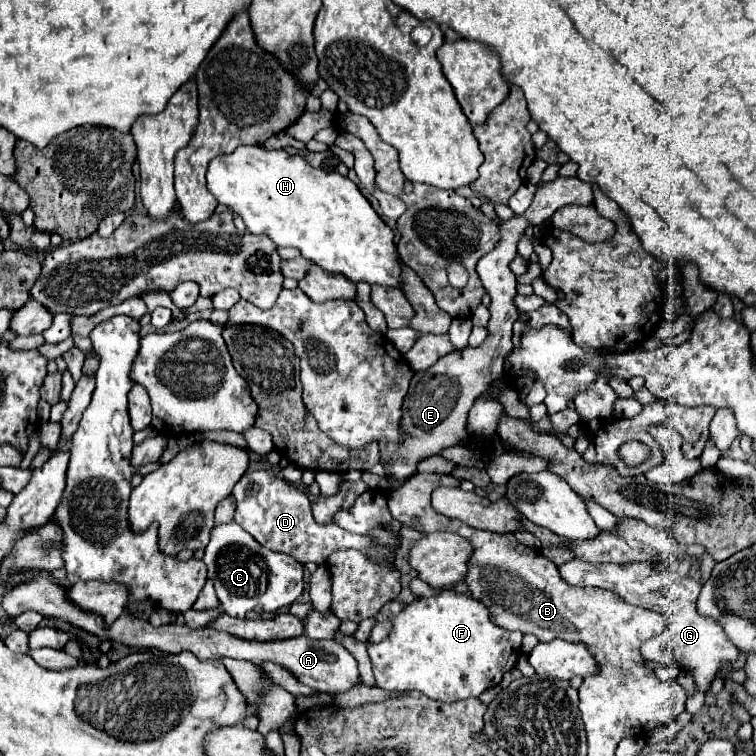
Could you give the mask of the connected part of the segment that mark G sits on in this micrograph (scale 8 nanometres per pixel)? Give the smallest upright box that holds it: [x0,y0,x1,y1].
[558,560,738,692]

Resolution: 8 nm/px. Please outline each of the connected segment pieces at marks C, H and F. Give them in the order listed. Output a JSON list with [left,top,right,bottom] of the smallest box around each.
[[202,522,304,618],[208,146,402,286],[368,590,522,702]]

